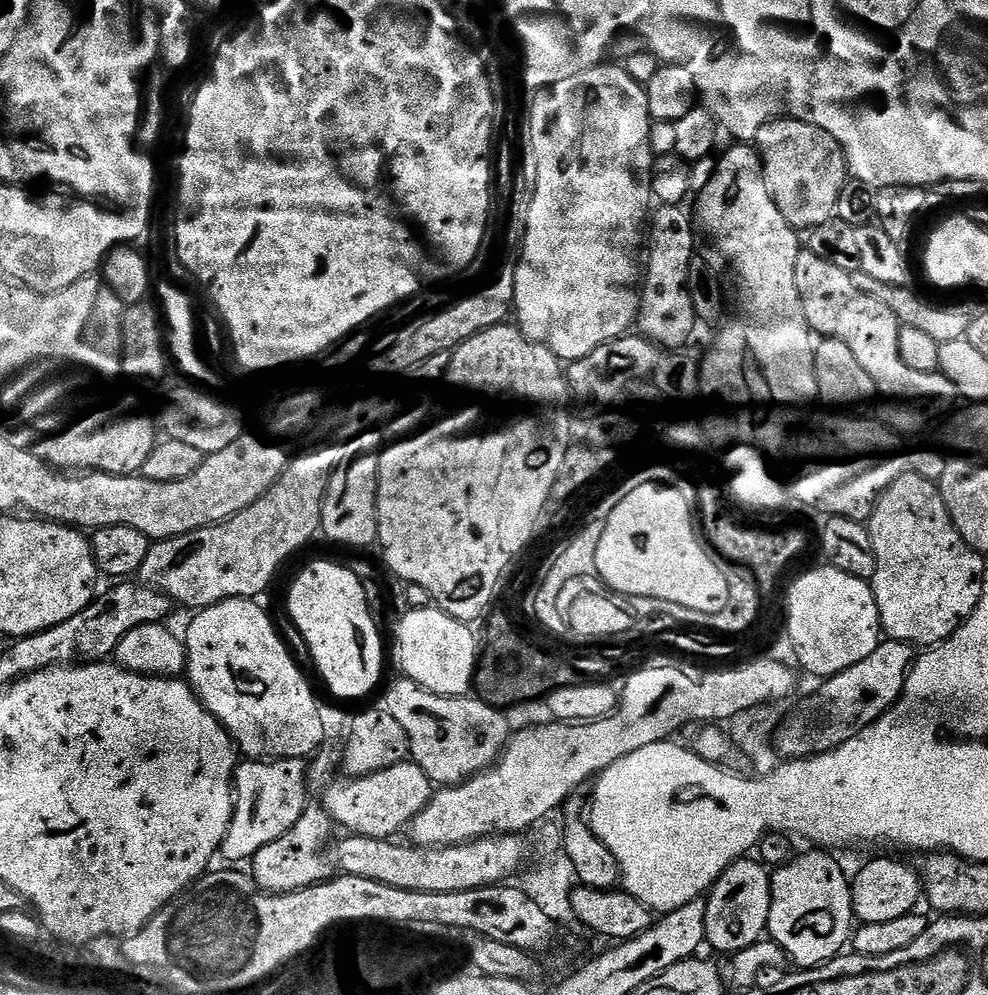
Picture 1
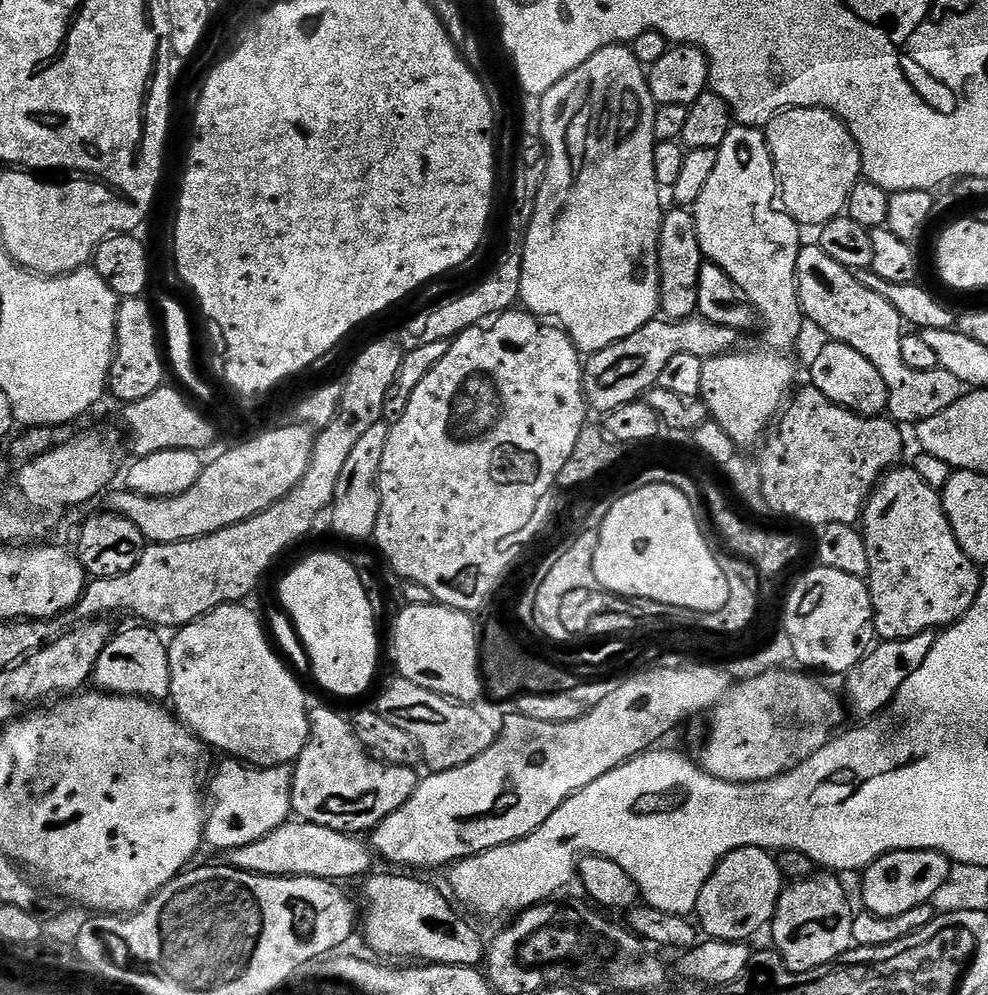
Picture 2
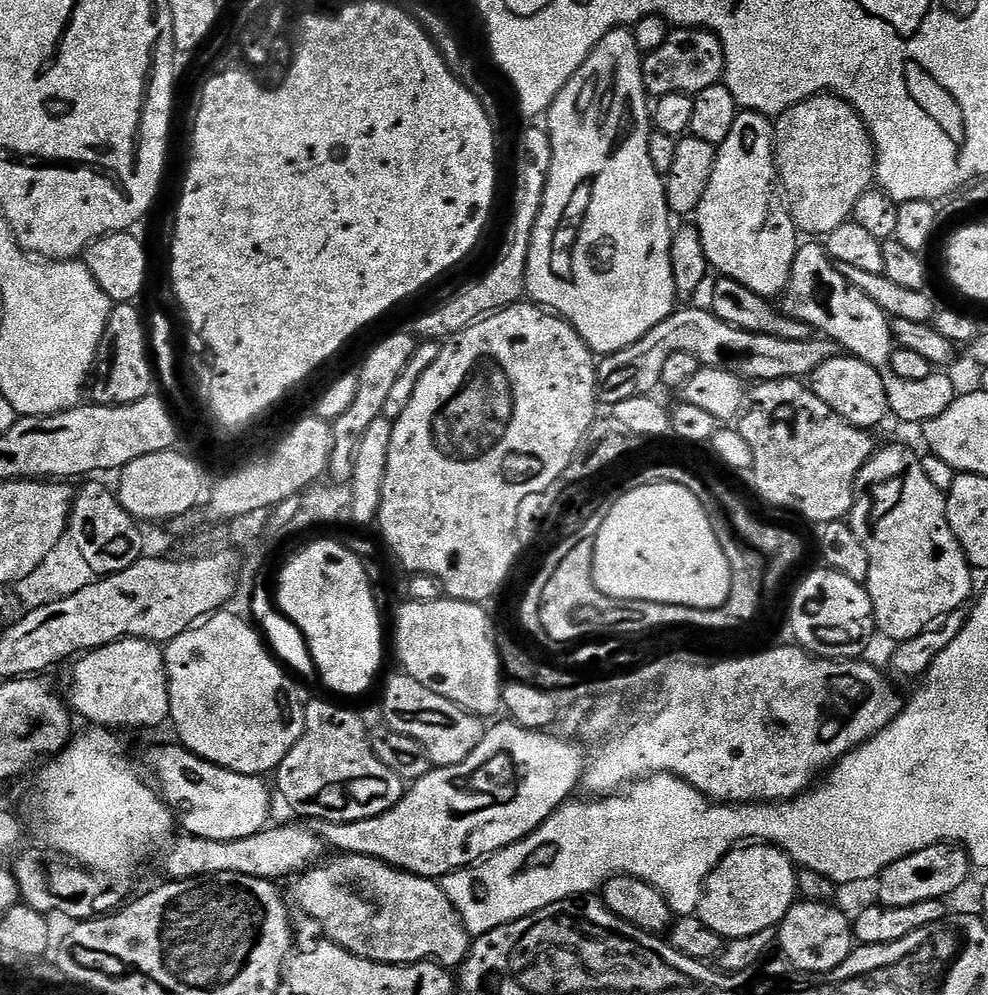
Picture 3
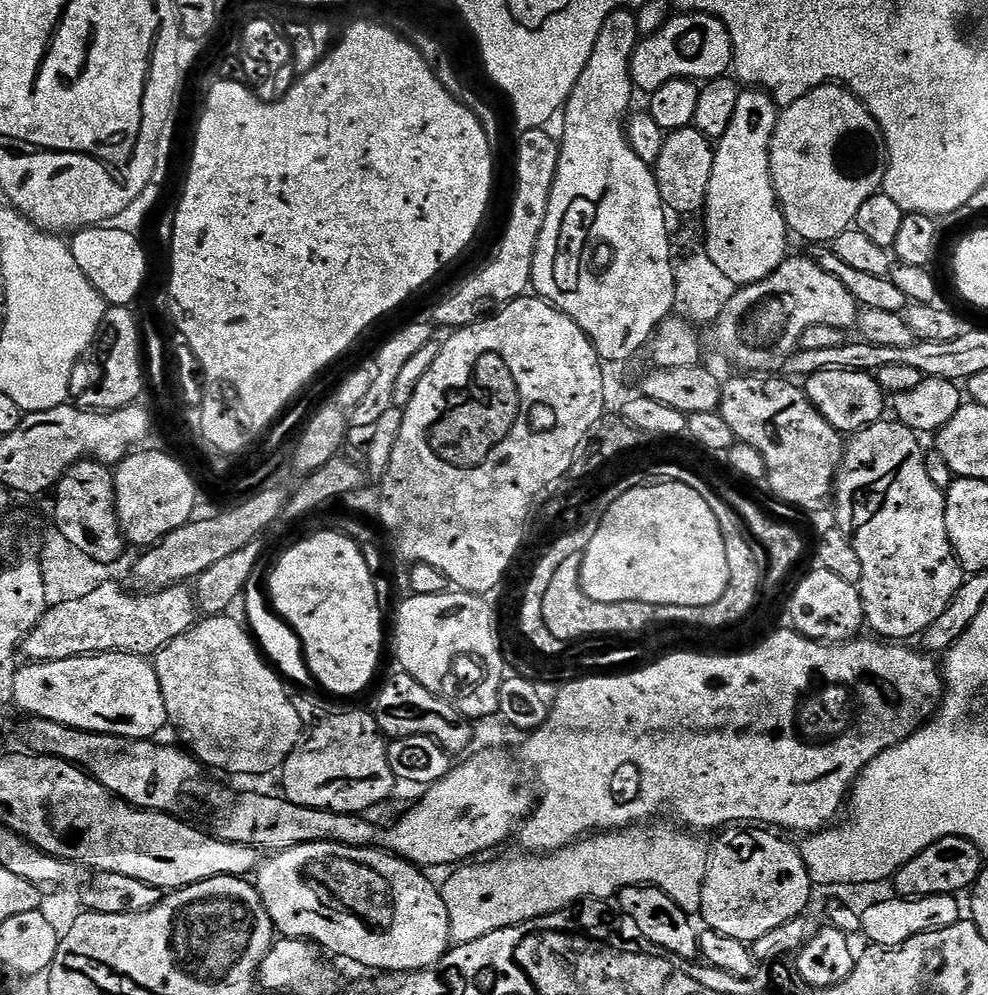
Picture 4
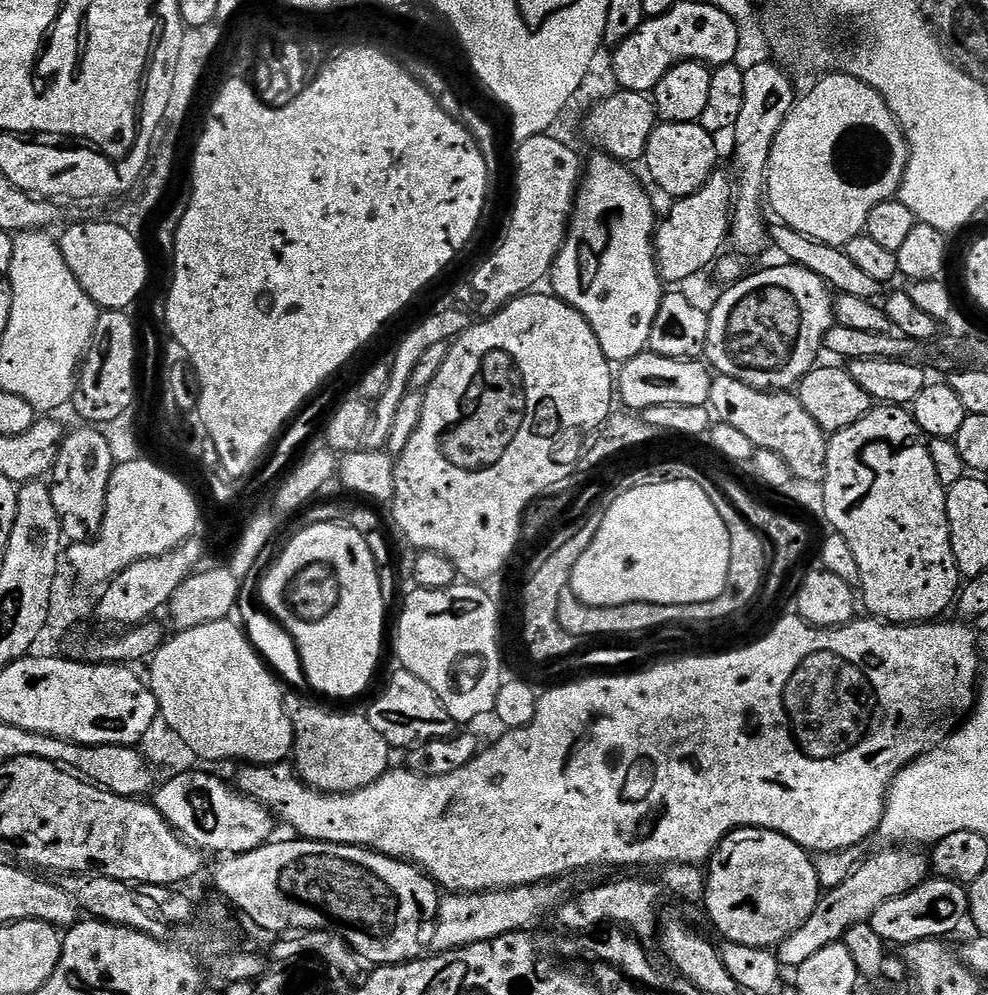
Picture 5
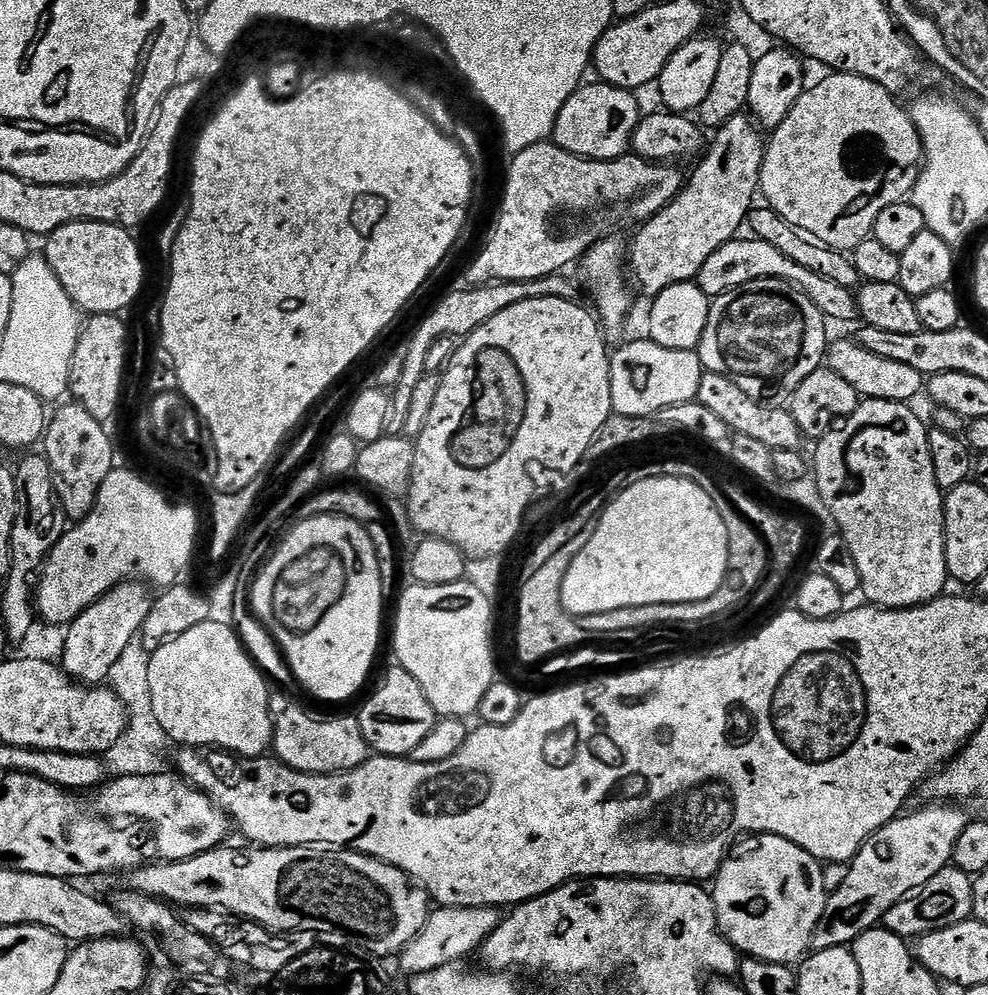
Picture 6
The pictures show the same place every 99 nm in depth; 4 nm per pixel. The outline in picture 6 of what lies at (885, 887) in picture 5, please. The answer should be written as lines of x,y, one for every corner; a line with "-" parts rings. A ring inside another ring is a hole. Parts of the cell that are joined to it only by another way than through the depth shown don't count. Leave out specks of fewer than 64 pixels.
928,806
917,812
901,814
882,826
858,850
858,854
850,862
846,880
829,895
822,918
812,935
812,952
821,952
831,948
851,946
866,930
877,927
884,916
898,902
908,899
909,896
925,888
943,868
952,864
954,846
958,846
958,838
962,838
962,830
970,822
970,816
963,812
960,806

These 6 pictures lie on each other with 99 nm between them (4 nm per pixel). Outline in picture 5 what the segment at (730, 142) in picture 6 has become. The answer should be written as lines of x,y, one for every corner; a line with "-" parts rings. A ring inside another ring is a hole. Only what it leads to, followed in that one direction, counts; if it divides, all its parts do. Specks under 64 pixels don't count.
717,170
702,190
675,201
671,206
673,208
669,210
668,217
659,221
654,243
660,279
665,285
678,286
689,276
711,269
725,251
734,207
732,180
723,170

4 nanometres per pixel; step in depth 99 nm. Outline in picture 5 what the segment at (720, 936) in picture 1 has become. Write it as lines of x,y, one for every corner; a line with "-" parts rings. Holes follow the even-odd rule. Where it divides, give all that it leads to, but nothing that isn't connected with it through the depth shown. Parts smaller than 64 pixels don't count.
735,828
706,864
706,883
702,905
712,924
729,944
775,949
794,930
798,930
814,914
822,895
813,857
790,838
765,828

